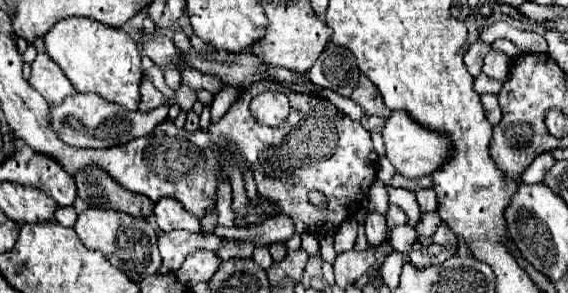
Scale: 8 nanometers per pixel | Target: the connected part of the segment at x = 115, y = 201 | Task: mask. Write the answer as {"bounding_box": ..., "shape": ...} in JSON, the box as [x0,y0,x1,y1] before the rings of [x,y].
{"bounding_box":[75,166,153,218],"shape":[[[85,166],[75,174],[77,194],[91,206],[119,210],[131,216],[147,218],[153,214],[153,202],[143,194],[133,194],[119,186],[103,168]]]}

